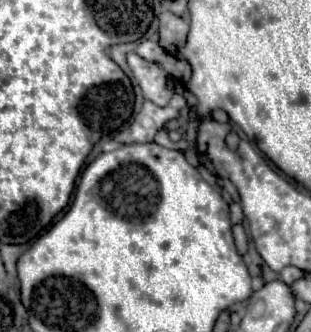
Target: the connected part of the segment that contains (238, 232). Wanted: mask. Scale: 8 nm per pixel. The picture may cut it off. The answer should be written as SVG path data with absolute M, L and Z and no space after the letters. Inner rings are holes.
M234 225L232 231L234 231L236 249L238 249L240 255L244 255L244 253L246 253L246 233L244 233L244 227L242 227L242 225Z

